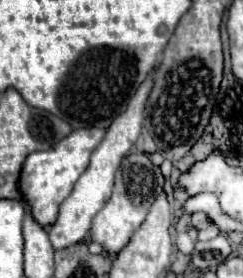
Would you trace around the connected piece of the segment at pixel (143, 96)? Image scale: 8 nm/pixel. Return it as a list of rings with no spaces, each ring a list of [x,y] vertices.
[[[145,80],[135,96],[129,100],[127,104],[127,110],[121,112],[109,126],[103,142],[95,148],[95,152],[91,154],[91,164],[89,168],[81,174],[81,178],[75,182],[73,186],[73,192],[67,196],[67,200],[61,204],[59,208],[59,218],[57,222],[53,224],[53,228],[49,230],[49,238],[51,238],[51,244],[55,250],[61,250],[61,248],[67,248],[71,244],[77,244],[81,242],[89,228],[91,228],[91,220],[93,216],[103,208],[103,204],[109,200],[111,196],[111,190],[113,190],[113,182],[115,182],[115,172],[121,164],[121,160],[127,156],[127,152],[133,148],[139,132],[141,132],[141,126],[143,126],[143,118],[145,118],[145,104],[147,104],[147,98],[151,94],[151,88],[153,88],[153,80]]]

